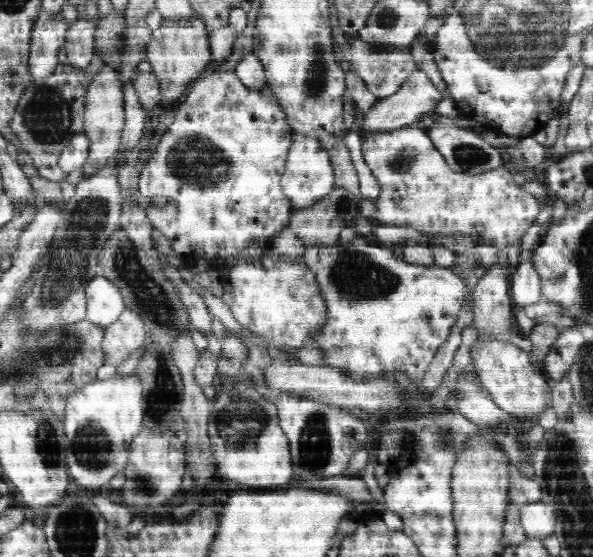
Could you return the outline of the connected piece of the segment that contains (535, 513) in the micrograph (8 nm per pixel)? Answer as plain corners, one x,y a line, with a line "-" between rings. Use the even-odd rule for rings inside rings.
544,501
530,502
520,509
520,520
528,538
541,538
555,534
555,514
549,504

